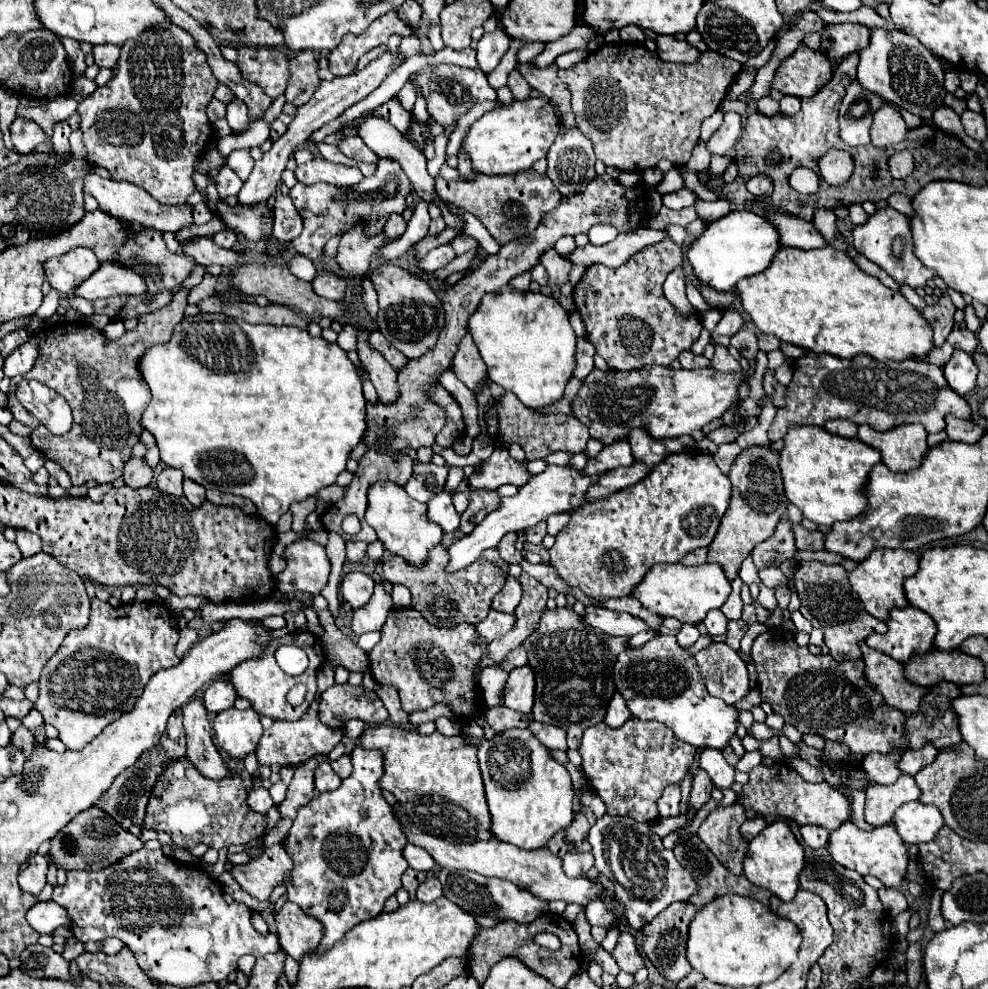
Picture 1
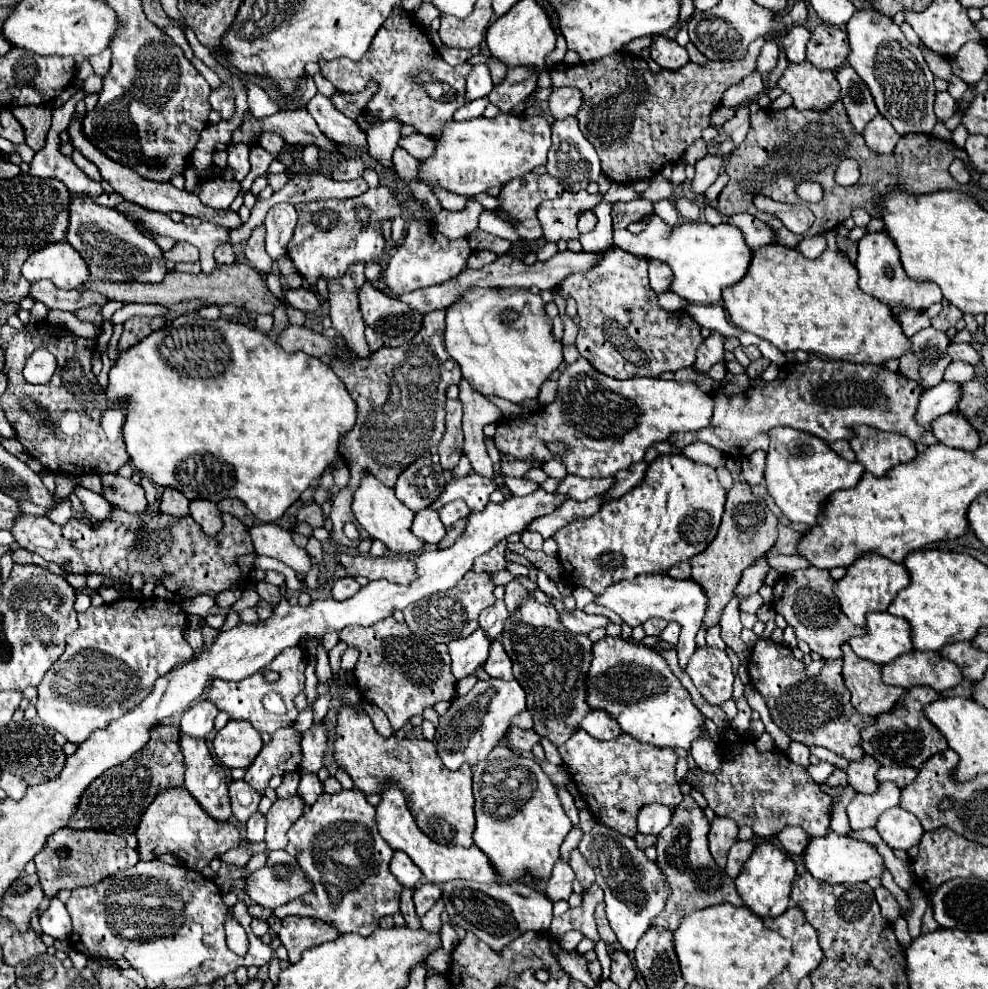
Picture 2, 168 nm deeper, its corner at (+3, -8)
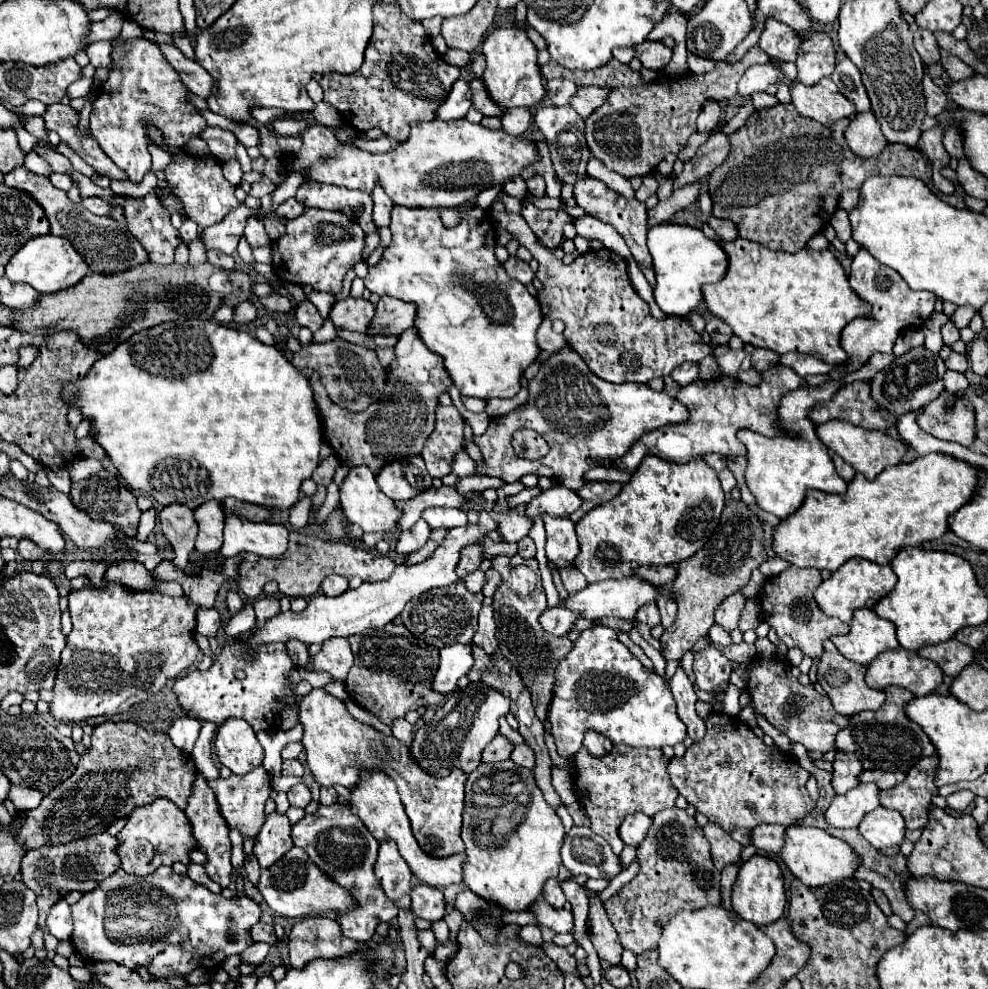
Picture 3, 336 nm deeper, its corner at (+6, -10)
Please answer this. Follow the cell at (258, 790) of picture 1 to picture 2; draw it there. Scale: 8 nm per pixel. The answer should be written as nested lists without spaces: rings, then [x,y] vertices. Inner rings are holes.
[[[256,812],[248,824],[246,824],[246,838],[250,844],[258,844],[258,842],[264,842],[264,828],[266,828],[266,818]]]

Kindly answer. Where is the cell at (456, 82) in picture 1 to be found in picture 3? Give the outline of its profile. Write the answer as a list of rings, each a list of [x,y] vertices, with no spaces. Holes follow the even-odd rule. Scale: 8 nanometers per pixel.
[[[377,2],[373,8],[373,36],[365,50],[363,66],[355,74],[325,72],[321,78],[321,88],[325,90],[325,100],[339,110],[345,124],[355,126],[355,130],[359,132],[381,128],[385,134],[393,136],[395,140],[405,142],[405,138],[409,138],[411,122],[435,120],[433,114],[437,112],[437,106],[445,102],[453,82],[459,76],[461,76],[461,70],[443,60],[443,56],[433,48],[431,38],[425,34],[419,22],[409,22],[405,14],[401,14],[401,10],[397,10],[393,4]]]

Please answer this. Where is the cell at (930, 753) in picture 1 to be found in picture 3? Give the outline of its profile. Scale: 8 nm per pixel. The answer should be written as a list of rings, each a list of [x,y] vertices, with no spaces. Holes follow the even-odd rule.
[[[865,770],[861,776],[861,782],[875,782],[881,790],[893,788],[905,780],[903,772],[885,772],[885,770]]]

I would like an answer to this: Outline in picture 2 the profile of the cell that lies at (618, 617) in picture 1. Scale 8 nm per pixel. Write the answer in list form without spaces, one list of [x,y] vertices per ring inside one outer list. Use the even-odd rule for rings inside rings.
[[[574,610],[574,612],[560,612],[560,622],[564,628],[568,628],[570,632],[576,634],[588,634],[590,630],[598,628],[598,626],[606,626],[610,620],[606,616],[596,616],[596,614],[586,614],[582,610]]]

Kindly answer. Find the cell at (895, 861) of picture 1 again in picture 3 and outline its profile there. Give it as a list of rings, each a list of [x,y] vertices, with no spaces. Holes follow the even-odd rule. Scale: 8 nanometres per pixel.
[[[789,826],[787,828],[781,858],[787,864],[787,868],[805,886],[825,886],[831,882],[843,882],[847,878],[853,878],[861,862],[861,858],[855,854],[855,850],[849,844],[827,834],[821,828],[809,828],[809,826]]]

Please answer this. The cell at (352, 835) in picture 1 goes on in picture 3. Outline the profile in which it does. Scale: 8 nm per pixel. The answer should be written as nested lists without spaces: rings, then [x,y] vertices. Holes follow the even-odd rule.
[[[335,802],[333,806],[319,806],[317,812],[305,814],[291,832],[293,844],[303,848],[313,864],[319,870],[325,870],[333,882],[339,886],[345,886],[347,890],[353,890],[353,898],[357,898],[357,910],[349,910],[349,914],[337,914],[335,920],[339,922],[345,936],[367,942],[375,934],[375,928],[379,922],[391,922],[397,918],[399,908],[393,900],[385,898],[385,892],[381,890],[373,866],[377,860],[379,842],[369,834],[367,826],[363,826],[361,818],[357,818],[349,806]]]

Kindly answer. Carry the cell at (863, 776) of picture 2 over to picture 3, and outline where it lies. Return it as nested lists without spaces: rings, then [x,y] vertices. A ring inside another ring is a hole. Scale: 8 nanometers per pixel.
[[[837,752],[833,762],[833,788],[837,794],[845,794],[847,790],[859,786],[859,774],[863,772],[857,756],[847,752]]]

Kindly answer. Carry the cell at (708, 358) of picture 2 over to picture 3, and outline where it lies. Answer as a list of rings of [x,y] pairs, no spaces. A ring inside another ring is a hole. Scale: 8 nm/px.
[[[685,362],[681,366],[677,366],[677,370],[671,372],[673,380],[677,380],[681,386],[687,386],[689,382],[699,378],[699,362]]]

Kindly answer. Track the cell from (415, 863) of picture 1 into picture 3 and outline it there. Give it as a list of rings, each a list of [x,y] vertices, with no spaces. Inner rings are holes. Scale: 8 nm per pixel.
[[[381,842],[379,858],[375,864],[375,876],[389,898],[399,908],[409,908],[409,892],[411,892],[411,870],[405,866],[395,842]]]

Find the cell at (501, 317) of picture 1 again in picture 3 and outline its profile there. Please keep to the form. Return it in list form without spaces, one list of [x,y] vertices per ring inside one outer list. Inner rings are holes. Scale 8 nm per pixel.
[[[395,206],[391,212],[393,240],[383,250],[381,260],[369,268],[365,276],[365,288],[383,296],[393,296],[405,302],[415,302],[419,308],[415,326],[425,346],[443,356],[445,368],[449,370],[455,386],[463,396],[477,398],[513,398],[521,388],[523,372],[537,362],[541,348],[537,344],[537,330],[543,314],[537,298],[527,288],[509,278],[495,260],[495,232],[489,220],[489,212],[475,208],[455,228],[445,228],[439,218],[439,210],[409,210]]]

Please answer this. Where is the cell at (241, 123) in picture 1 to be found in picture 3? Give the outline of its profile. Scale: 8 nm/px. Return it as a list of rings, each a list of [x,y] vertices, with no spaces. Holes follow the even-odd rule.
[[[161,44],[161,52],[169,60],[169,64],[179,72],[183,84],[191,92],[195,92],[201,98],[205,98],[205,94],[213,94],[213,80],[209,78],[209,72],[201,64],[185,58],[181,50],[169,44]]]

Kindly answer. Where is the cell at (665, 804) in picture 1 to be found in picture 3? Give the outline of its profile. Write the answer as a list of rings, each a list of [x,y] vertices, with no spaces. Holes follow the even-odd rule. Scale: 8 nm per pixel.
[[[629,814],[619,826],[619,836],[629,846],[639,846],[645,838],[645,830],[653,824],[653,818],[647,814]]]

